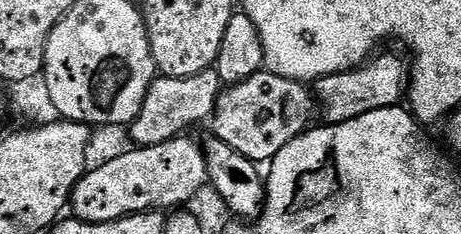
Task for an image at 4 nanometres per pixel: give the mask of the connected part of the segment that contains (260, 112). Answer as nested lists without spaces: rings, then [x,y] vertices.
[[[261,70],[249,80],[225,87],[210,117],[211,131],[238,154],[257,162],[270,162],[282,146],[308,131],[316,106],[317,97],[307,83]]]

